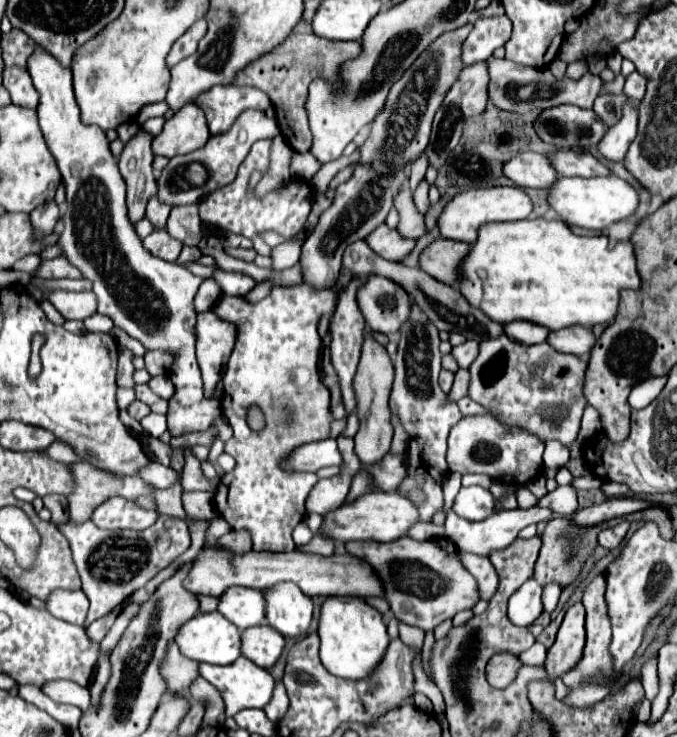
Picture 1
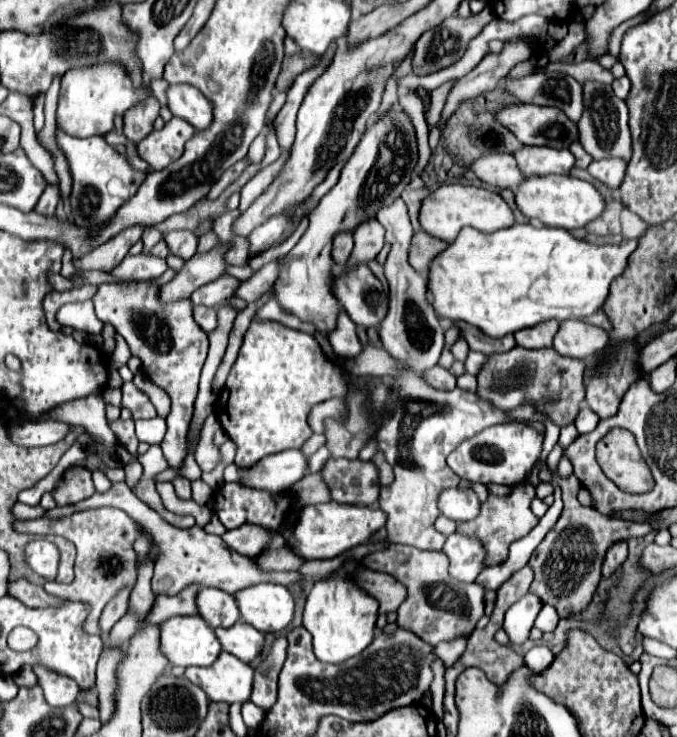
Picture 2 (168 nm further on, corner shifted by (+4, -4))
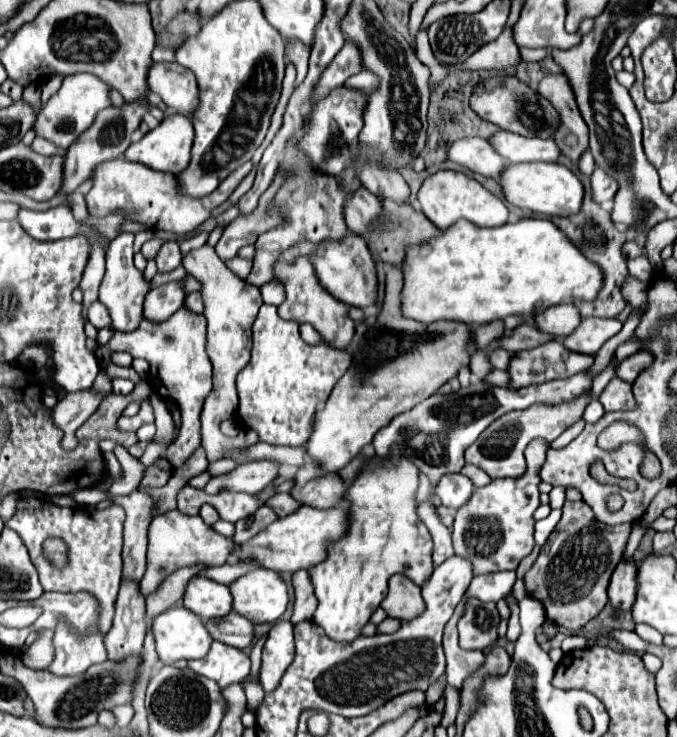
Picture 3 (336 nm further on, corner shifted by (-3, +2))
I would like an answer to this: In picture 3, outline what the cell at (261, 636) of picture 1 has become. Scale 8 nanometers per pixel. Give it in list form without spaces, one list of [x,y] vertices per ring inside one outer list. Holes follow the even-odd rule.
[[[231,611],[227,617],[209,621],[207,629],[211,629],[211,637],[215,641],[221,641],[221,643],[231,645],[235,649],[249,647],[255,637],[253,623],[235,611]]]

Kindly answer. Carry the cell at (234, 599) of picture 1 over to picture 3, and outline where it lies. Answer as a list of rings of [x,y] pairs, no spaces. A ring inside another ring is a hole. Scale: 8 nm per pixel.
[[[193,577],[185,589],[183,607],[191,609],[203,621],[221,619],[233,611],[233,597],[227,585],[205,577]]]

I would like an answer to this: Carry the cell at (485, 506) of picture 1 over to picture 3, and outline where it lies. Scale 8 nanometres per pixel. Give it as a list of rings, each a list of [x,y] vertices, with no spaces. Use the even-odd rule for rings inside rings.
[[[449,473],[447,477],[443,477],[443,481],[439,481],[437,497],[441,499],[441,505],[457,511],[471,499],[473,491],[475,485],[471,483],[471,479],[461,473]]]

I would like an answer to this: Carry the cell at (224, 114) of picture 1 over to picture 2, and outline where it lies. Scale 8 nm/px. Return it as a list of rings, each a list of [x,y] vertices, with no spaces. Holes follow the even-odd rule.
[[[170,85],[166,89],[166,107],[174,117],[188,121],[198,131],[206,129],[212,123],[210,101],[192,85]]]

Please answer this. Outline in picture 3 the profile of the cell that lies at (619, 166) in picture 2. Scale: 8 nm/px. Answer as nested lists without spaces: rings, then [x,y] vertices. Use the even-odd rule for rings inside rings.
[[[595,167],[593,175],[591,175],[591,187],[593,187],[593,199],[597,203],[603,203],[603,201],[615,197],[619,183],[611,175],[607,175],[601,167]]]

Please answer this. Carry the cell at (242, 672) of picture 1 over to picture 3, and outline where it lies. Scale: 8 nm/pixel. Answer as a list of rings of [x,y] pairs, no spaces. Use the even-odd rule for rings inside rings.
[[[213,641],[207,657],[189,661],[189,667],[207,679],[213,679],[221,689],[225,689],[233,683],[241,683],[249,675],[251,661],[243,651]]]

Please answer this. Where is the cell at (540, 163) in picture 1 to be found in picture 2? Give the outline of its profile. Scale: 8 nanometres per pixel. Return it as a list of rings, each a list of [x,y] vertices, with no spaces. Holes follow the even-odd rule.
[[[494,153],[494,155],[482,155],[480,159],[472,161],[470,171],[484,183],[496,185],[500,189],[516,189],[524,175],[520,173],[516,161],[508,153]]]

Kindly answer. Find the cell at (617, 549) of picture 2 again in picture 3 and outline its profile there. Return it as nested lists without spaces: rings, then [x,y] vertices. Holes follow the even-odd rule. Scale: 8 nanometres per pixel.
[[[629,557],[629,559],[623,559],[613,571],[611,585],[609,585],[611,605],[621,609],[631,609],[637,593],[635,587],[637,587],[637,565]]]

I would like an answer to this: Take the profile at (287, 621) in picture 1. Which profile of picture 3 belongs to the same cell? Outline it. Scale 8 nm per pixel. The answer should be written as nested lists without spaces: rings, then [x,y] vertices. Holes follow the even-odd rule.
[[[255,569],[229,585],[233,611],[253,623],[275,623],[289,607],[289,589],[279,573]]]

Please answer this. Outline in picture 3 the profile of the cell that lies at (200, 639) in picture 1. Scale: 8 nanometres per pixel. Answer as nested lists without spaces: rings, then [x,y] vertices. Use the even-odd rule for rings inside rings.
[[[171,607],[153,621],[153,635],[159,659],[175,663],[179,659],[203,659],[213,643],[211,633],[199,615],[185,607]]]

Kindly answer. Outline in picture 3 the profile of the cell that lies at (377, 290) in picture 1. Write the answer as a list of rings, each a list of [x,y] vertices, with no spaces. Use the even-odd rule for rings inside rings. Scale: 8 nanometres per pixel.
[[[351,233],[343,241],[323,241],[311,251],[311,261],[321,285],[339,301],[361,309],[377,303],[377,271],[365,239]]]

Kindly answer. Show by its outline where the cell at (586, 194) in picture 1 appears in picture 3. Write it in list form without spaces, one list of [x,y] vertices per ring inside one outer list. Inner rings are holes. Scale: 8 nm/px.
[[[519,163],[509,165],[501,175],[501,187],[505,199],[521,209],[529,209],[539,215],[549,217],[569,217],[581,211],[583,205],[583,183],[577,179],[573,171],[559,163]]]

